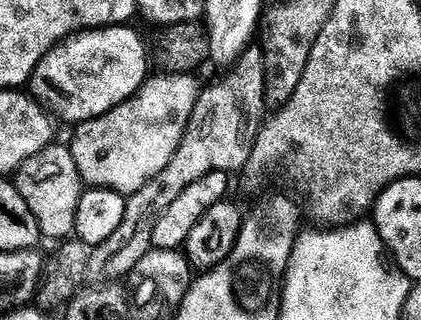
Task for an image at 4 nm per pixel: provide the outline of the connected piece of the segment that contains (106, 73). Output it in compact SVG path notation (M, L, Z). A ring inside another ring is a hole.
M125 25L82 30L58 42L38 61L28 82L29 92L38 95L36 93L44 92L46 86L52 87L45 91L43 102L53 116L58 115L71 125L98 118L122 105L133 92L132 76L137 76L148 58L139 35L130 28ZM92 33L102 35L102 39L88 39ZM77 77L84 81L75 81Z

